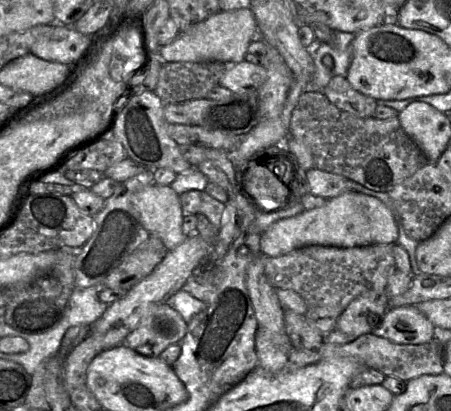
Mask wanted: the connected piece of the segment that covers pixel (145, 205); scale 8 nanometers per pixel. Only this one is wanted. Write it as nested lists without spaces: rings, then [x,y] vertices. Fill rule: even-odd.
[[[155,182],[133,196],[141,225],[150,236],[160,238],[168,251],[188,237],[182,231],[184,215],[179,197],[171,186]]]

